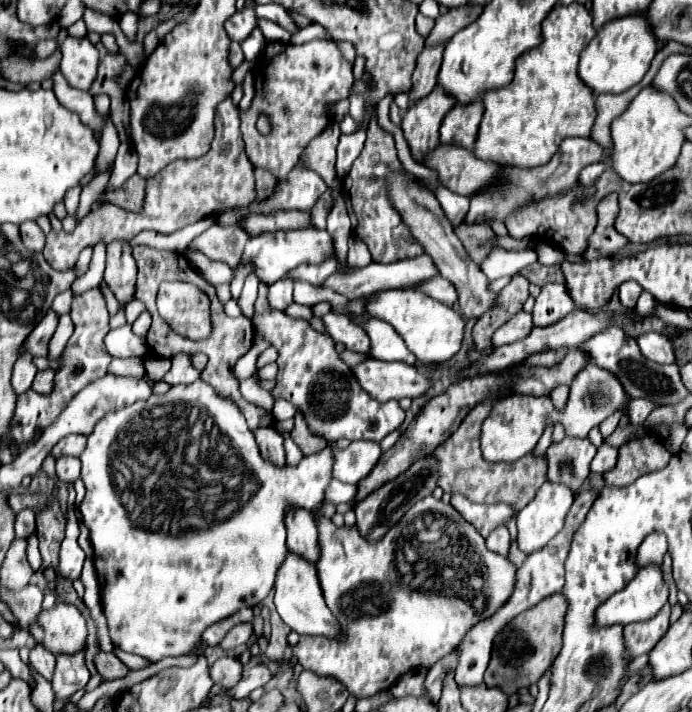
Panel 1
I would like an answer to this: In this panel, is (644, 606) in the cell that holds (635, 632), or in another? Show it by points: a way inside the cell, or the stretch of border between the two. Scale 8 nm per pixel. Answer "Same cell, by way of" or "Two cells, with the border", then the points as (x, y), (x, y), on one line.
Two cells, with the border (623, 626), (638, 621), (647, 621), (648, 619), (653, 619), (658, 614), (658, 611), (661, 611), (662, 607), (665, 607), (668, 604)

